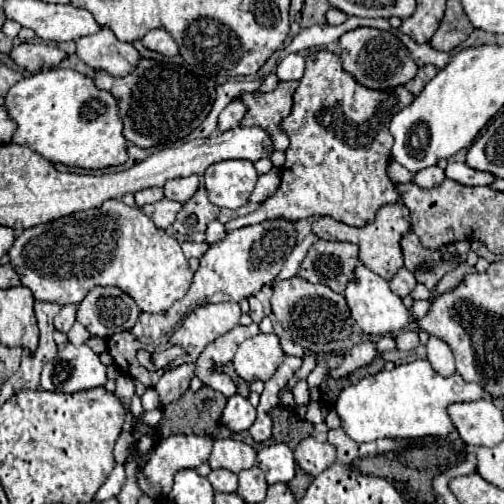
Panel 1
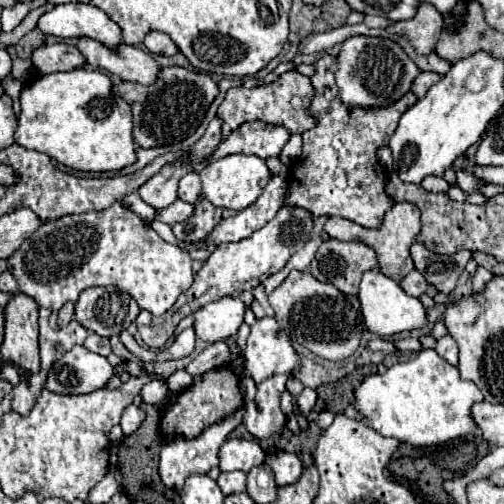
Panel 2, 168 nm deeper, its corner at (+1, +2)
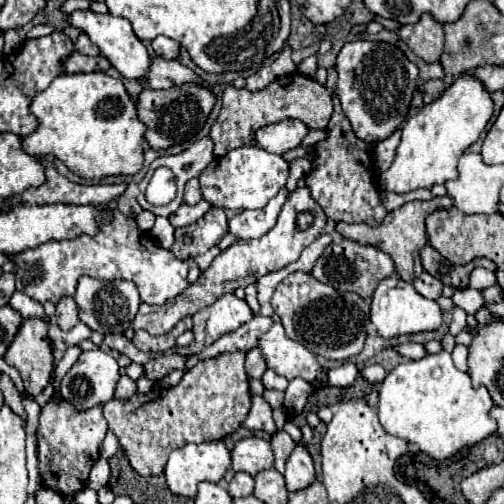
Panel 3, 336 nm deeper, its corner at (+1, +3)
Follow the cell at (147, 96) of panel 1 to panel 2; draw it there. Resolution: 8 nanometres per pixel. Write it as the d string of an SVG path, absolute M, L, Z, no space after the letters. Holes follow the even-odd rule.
M165 66L159 70L157 80L153 84L145 86L137 82L121 82L113 86L113 94L121 96L131 106L135 142L141 148L155 148L163 144L171 146L191 136L203 122L219 90L215 80L207 74L179 66Z

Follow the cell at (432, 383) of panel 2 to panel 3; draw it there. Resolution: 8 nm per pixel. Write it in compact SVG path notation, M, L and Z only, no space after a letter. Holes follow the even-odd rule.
M441 351L437 355L427 355L419 361L405 361L397 365L385 379L379 391L379 421L385 427L387 433L401 437L409 443L419 445L419 449L433 459L449 459L463 447L471 447L485 437L493 435L497 431L497 423L489 417L489 411L495 407L489 391L485 387L473 389L471 377L463 371L459 371L453 365L453 359L447 351Z

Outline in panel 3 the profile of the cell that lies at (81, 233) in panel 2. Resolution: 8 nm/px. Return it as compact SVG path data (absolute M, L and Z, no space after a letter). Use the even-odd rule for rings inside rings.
M111 201L107 207L113 209L115 219L109 225L101 223L101 231L97 235L81 235L69 241L49 241L35 249L27 249L15 255L13 261L17 265L17 291L29 295L39 303L57 303L61 297L75 293L77 279L81 275L89 275L97 279L133 281L141 293L141 301L149 305L163 305L167 299L173 299L183 293L189 285L187 261L177 259L171 251L159 247L149 233L139 231L135 219L125 217L117 211L115 201Z

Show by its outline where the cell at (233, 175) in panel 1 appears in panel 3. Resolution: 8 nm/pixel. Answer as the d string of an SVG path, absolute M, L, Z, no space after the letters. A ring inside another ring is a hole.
M239 147L229 151L225 157L213 159L209 167L199 175L203 199L207 199L213 207L221 209L261 209L273 199L279 189L285 187L289 179L289 161L283 155L273 155L261 147Z

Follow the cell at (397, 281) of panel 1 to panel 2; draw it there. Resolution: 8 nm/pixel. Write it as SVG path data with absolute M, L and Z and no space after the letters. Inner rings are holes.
M411 270L401 282L399 282L399 286L409 294L409 296L421 296L423 292L425 292L425 288L427 288L427 280L417 272L417 270Z

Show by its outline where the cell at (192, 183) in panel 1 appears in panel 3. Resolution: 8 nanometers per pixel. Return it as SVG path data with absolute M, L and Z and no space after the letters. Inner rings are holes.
M191 179L191 181L185 185L185 197L183 197L183 199L185 199L187 205L195 205L195 203L199 203L199 201L203 199L197 179Z

